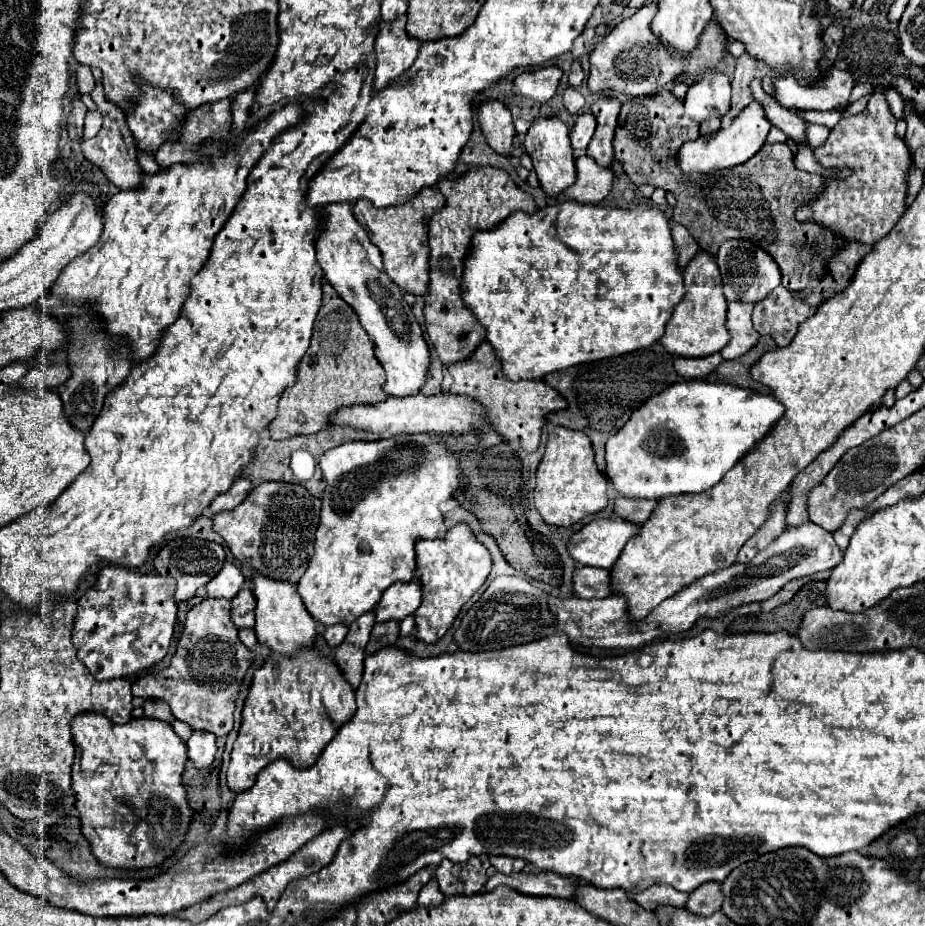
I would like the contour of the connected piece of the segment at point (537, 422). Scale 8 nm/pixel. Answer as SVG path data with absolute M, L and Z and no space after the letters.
M486 342L478 344L478 348L466 360L448 366L448 372L454 380L450 392L480 402L480 406L484 406L486 422L494 426L494 430L502 438L518 442L526 452L538 450L540 430L546 424L546 414L564 408L560 394L556 394L556 390L540 380L510 382L506 378L500 378L500 368L496 366L496 358L492 358L492 346L488 346Z

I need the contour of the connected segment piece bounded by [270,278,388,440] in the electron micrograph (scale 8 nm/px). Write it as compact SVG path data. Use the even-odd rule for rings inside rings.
M326 278L322 280L322 290L324 298L312 330L310 348L298 364L296 382L280 398L278 416L270 422L270 436L274 440L324 430L328 426L328 414L340 406L372 404L388 398L382 390L384 370L374 356L374 346L360 326L356 312L336 294ZM326 320L328 324L324 324Z

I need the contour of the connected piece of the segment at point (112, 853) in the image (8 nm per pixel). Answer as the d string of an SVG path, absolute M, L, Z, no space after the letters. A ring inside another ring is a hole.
M82 712L72 718L70 732L76 748L72 764L72 790L76 794L82 834L88 838L94 856L102 864L114 868L148 868L166 860L184 840L192 816L192 808L188 806L186 790L182 786L182 772L188 760L186 744L174 734L168 722L146 716L132 718L126 724L116 724L104 714ZM126 802L134 808L148 810L142 814L148 816L148 822L138 822L140 818L130 814Z

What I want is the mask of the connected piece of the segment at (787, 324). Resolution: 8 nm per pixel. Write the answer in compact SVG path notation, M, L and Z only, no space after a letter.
M778 286L772 294L768 294L768 298L756 304L752 320L758 334L772 336L778 346L788 346L798 324L810 318L814 310L816 308L806 306L802 298L796 298L784 286Z

